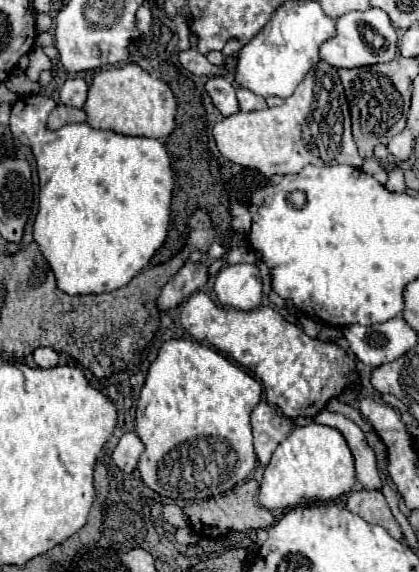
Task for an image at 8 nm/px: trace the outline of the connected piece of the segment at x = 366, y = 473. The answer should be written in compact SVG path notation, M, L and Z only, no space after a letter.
M319 412L315 418L315 422L319 424L327 424L331 428L337 428L345 438L347 438L347 444L355 456L355 470L357 470L357 480L363 484L365 490L379 490L383 488L381 484L381 478L379 478L379 468L377 468L377 458L375 458L375 452L369 448L361 428L347 420L345 416L341 414L335 414L335 412Z

